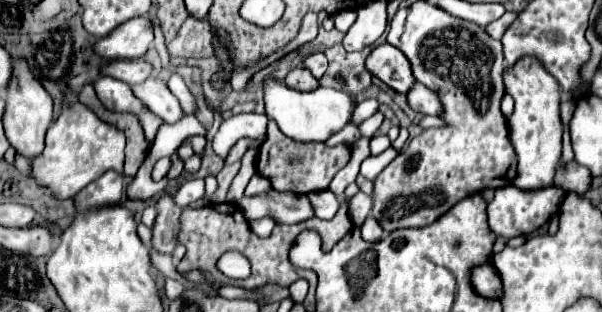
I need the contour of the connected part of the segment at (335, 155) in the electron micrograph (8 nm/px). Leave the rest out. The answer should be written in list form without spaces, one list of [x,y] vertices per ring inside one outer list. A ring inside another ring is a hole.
[[[269,121],[267,139],[263,147],[267,147],[267,159],[259,161],[257,171],[265,173],[265,177],[271,181],[272,188],[277,191],[317,191],[319,187],[329,187],[331,179],[335,177],[335,171],[345,167],[345,163],[349,161],[347,145],[327,147],[325,143],[317,141],[301,143],[283,135],[273,121]]]

